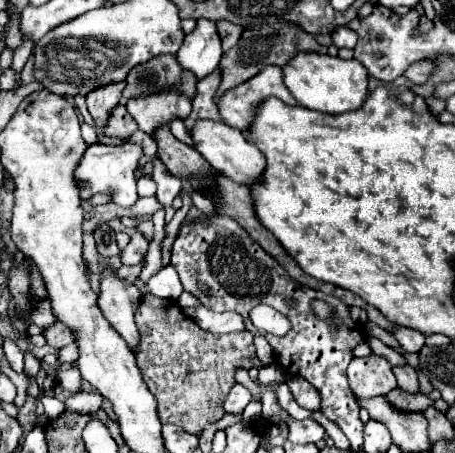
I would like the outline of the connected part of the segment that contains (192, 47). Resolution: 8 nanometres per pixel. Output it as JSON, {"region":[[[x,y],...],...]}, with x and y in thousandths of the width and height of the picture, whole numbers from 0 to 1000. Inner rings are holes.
{"region":[[[437,42],[429,68],[407,77],[402,99],[385,126],[402,157],[415,157],[433,174],[446,174],[451,166],[477,152],[486,121],[490,108],[486,108],[473,46]]]}

